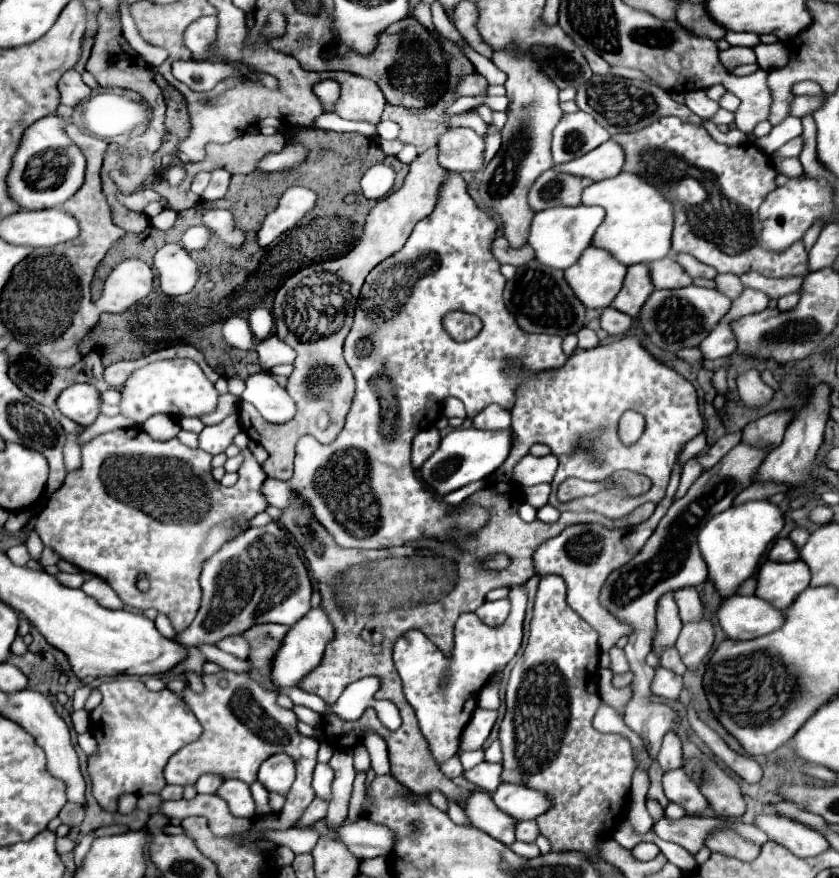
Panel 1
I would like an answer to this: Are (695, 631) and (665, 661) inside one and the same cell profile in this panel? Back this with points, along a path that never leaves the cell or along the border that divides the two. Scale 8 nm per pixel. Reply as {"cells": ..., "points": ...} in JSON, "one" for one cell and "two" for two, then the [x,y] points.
{"cells":"two","points":[[675,647],[675,649],[679,652],[682,662],[686,665],[687,670]]}

